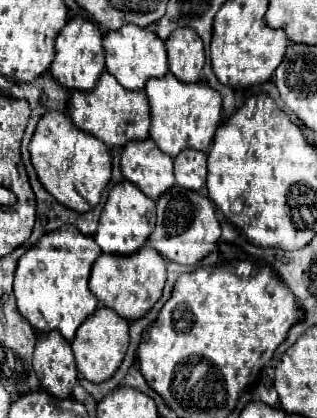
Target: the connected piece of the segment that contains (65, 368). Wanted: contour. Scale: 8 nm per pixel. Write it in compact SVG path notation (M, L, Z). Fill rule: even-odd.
M47 332L37 338L33 370L45 392L55 398L69 398L77 384L77 366L71 344L57 332Z

